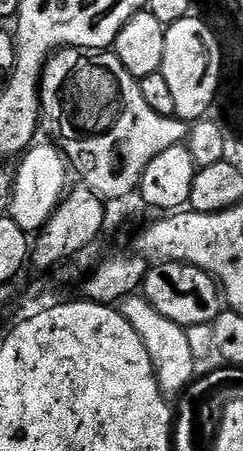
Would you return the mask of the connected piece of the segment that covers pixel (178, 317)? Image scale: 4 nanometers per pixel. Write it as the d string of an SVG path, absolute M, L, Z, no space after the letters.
M158 261L145 271L143 297L161 316L183 327L207 325L219 317L223 309L223 291L213 275L185 262Z

